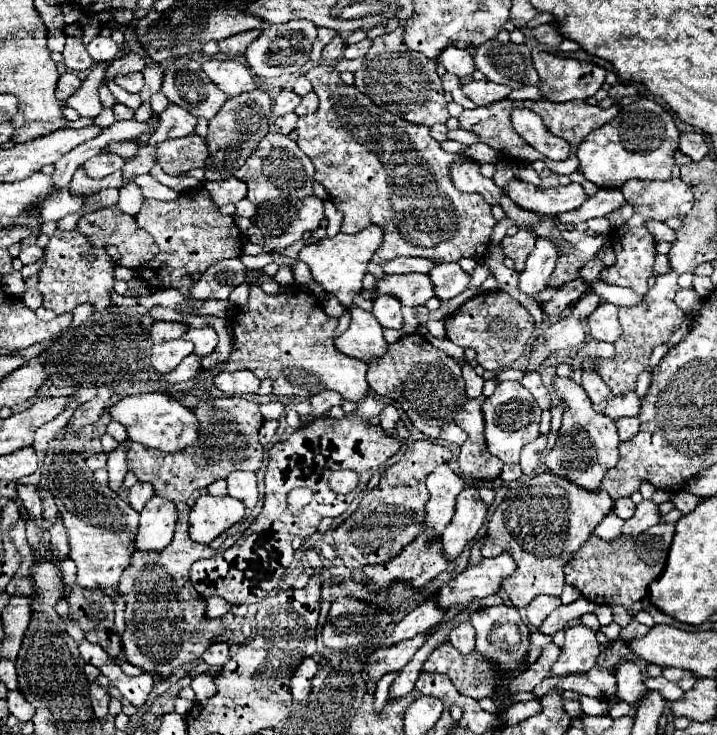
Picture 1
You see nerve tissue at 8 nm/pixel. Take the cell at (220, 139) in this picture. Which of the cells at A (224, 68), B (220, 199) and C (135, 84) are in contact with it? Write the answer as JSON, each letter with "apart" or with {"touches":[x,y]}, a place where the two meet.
{"A":{"touches":[244,92]},"B":{"touches":[219,180]},"C":"apart"}

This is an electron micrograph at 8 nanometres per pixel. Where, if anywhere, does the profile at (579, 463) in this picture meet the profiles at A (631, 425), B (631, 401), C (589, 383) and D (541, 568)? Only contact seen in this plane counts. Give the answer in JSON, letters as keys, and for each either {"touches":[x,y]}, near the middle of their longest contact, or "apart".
{"A":{"touches":[617,431]},"B":{"touches":[609,417]},"C":{"touches":[586,393]},"D":{"touches":[570,480]}}

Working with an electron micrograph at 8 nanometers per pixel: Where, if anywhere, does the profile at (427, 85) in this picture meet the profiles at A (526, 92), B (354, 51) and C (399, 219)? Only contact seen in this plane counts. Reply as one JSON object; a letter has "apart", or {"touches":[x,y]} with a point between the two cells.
{"A":"apart","B":{"touches":[368,48]},"C":{"touches":[368,97]}}

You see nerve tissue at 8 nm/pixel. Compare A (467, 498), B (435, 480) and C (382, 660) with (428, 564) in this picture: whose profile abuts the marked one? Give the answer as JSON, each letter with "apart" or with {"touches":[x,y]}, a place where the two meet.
{"A":{"touches":[444,550]},"B":{"touches":[431,537]},"C":"apart"}

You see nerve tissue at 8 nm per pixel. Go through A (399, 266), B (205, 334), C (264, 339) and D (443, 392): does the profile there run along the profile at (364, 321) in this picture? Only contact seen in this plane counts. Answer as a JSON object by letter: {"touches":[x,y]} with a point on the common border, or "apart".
{"A":"apart","B":"apart","C":{"touches":[344,353]},"D":{"touches":[379,355]}}

